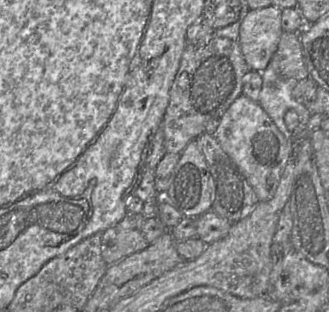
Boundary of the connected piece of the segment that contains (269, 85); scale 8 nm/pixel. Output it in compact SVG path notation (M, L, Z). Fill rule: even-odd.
M273 54L271 61L261 74L263 84L258 98L260 106L286 139L295 143L295 141L308 137L310 133L303 131L303 127L308 115L311 114L304 104L299 103L292 96L292 90L298 81L285 78L280 74L277 54ZM288 110L294 110L299 117L299 125L293 132L289 131L284 121L285 113Z

